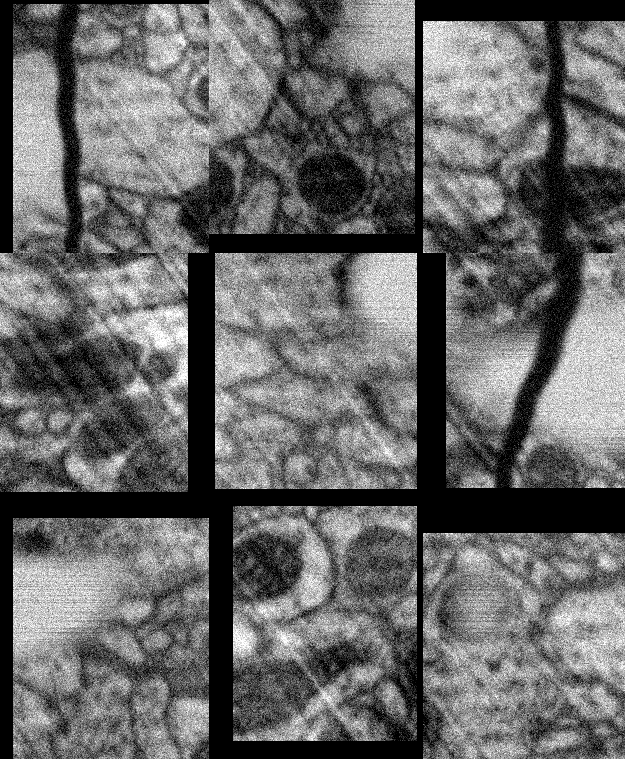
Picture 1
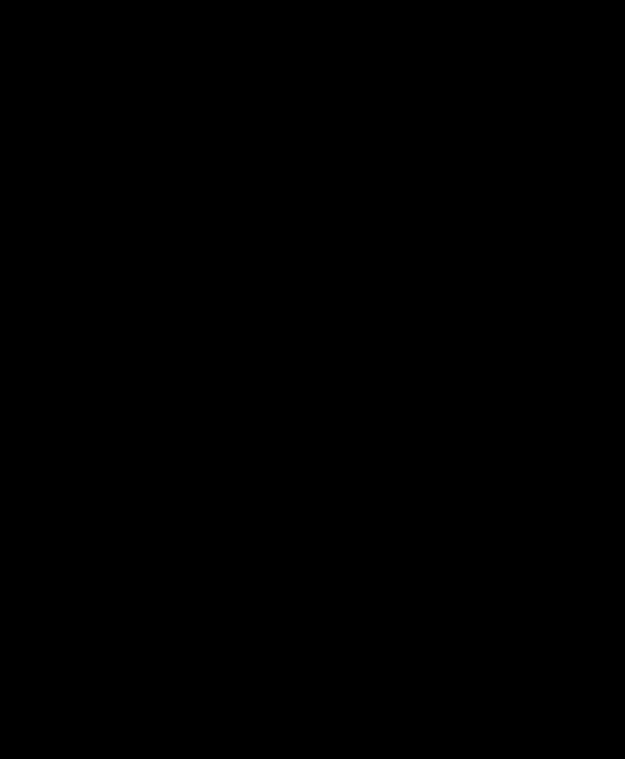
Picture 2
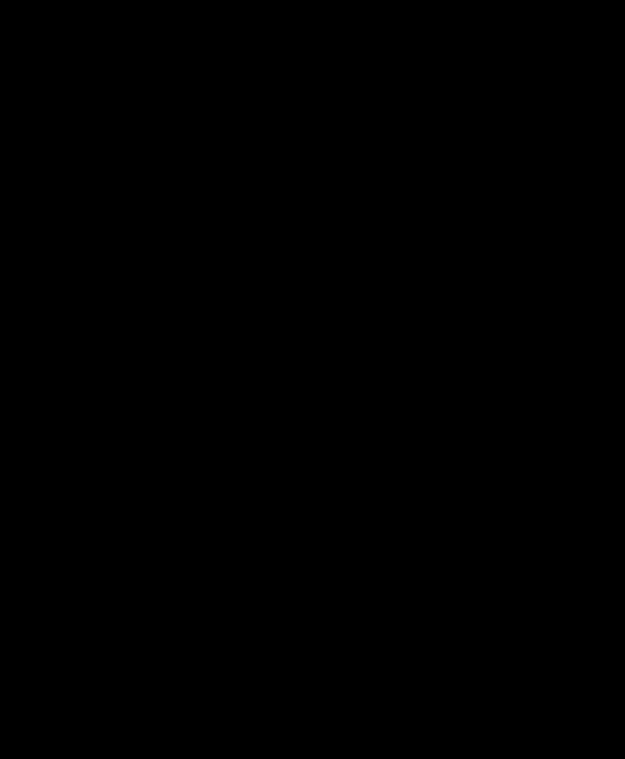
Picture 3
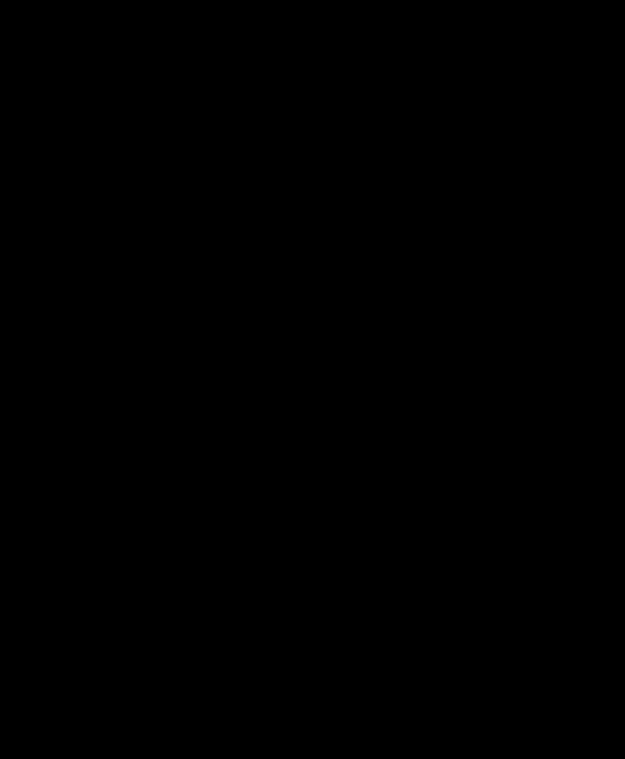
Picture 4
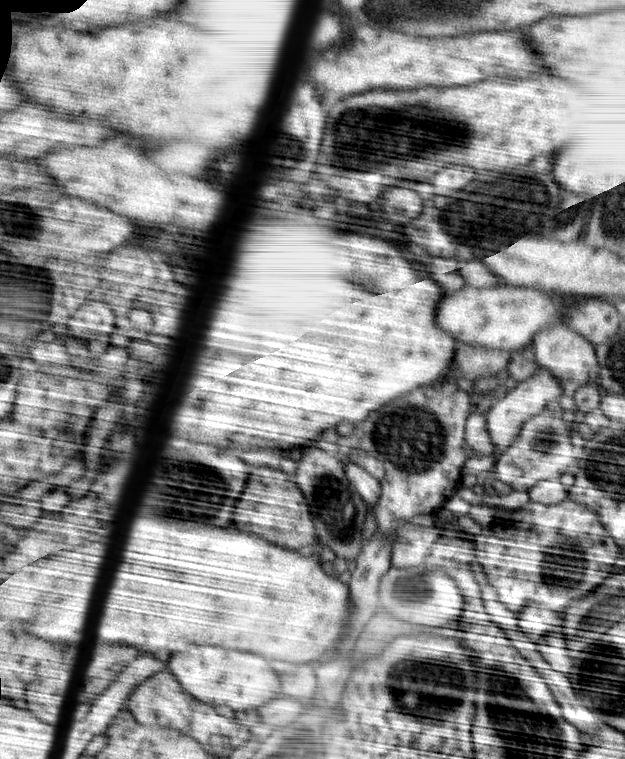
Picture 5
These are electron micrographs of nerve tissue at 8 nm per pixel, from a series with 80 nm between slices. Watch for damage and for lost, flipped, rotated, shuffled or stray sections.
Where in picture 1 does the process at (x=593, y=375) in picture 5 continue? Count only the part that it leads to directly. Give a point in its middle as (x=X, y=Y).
(x=383, y=102)

